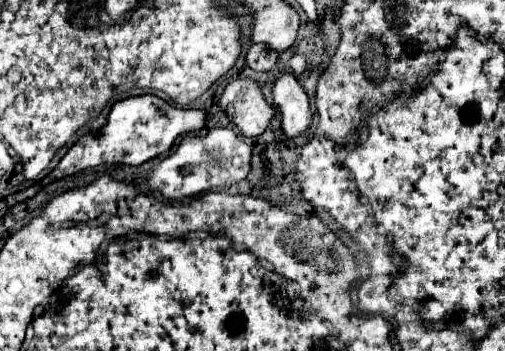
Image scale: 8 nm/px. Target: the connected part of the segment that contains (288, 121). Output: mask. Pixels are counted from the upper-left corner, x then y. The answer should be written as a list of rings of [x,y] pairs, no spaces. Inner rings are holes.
[[[284,74],[274,82],[274,104],[282,114],[282,130],[288,138],[300,136],[312,124],[308,94],[292,74]]]

